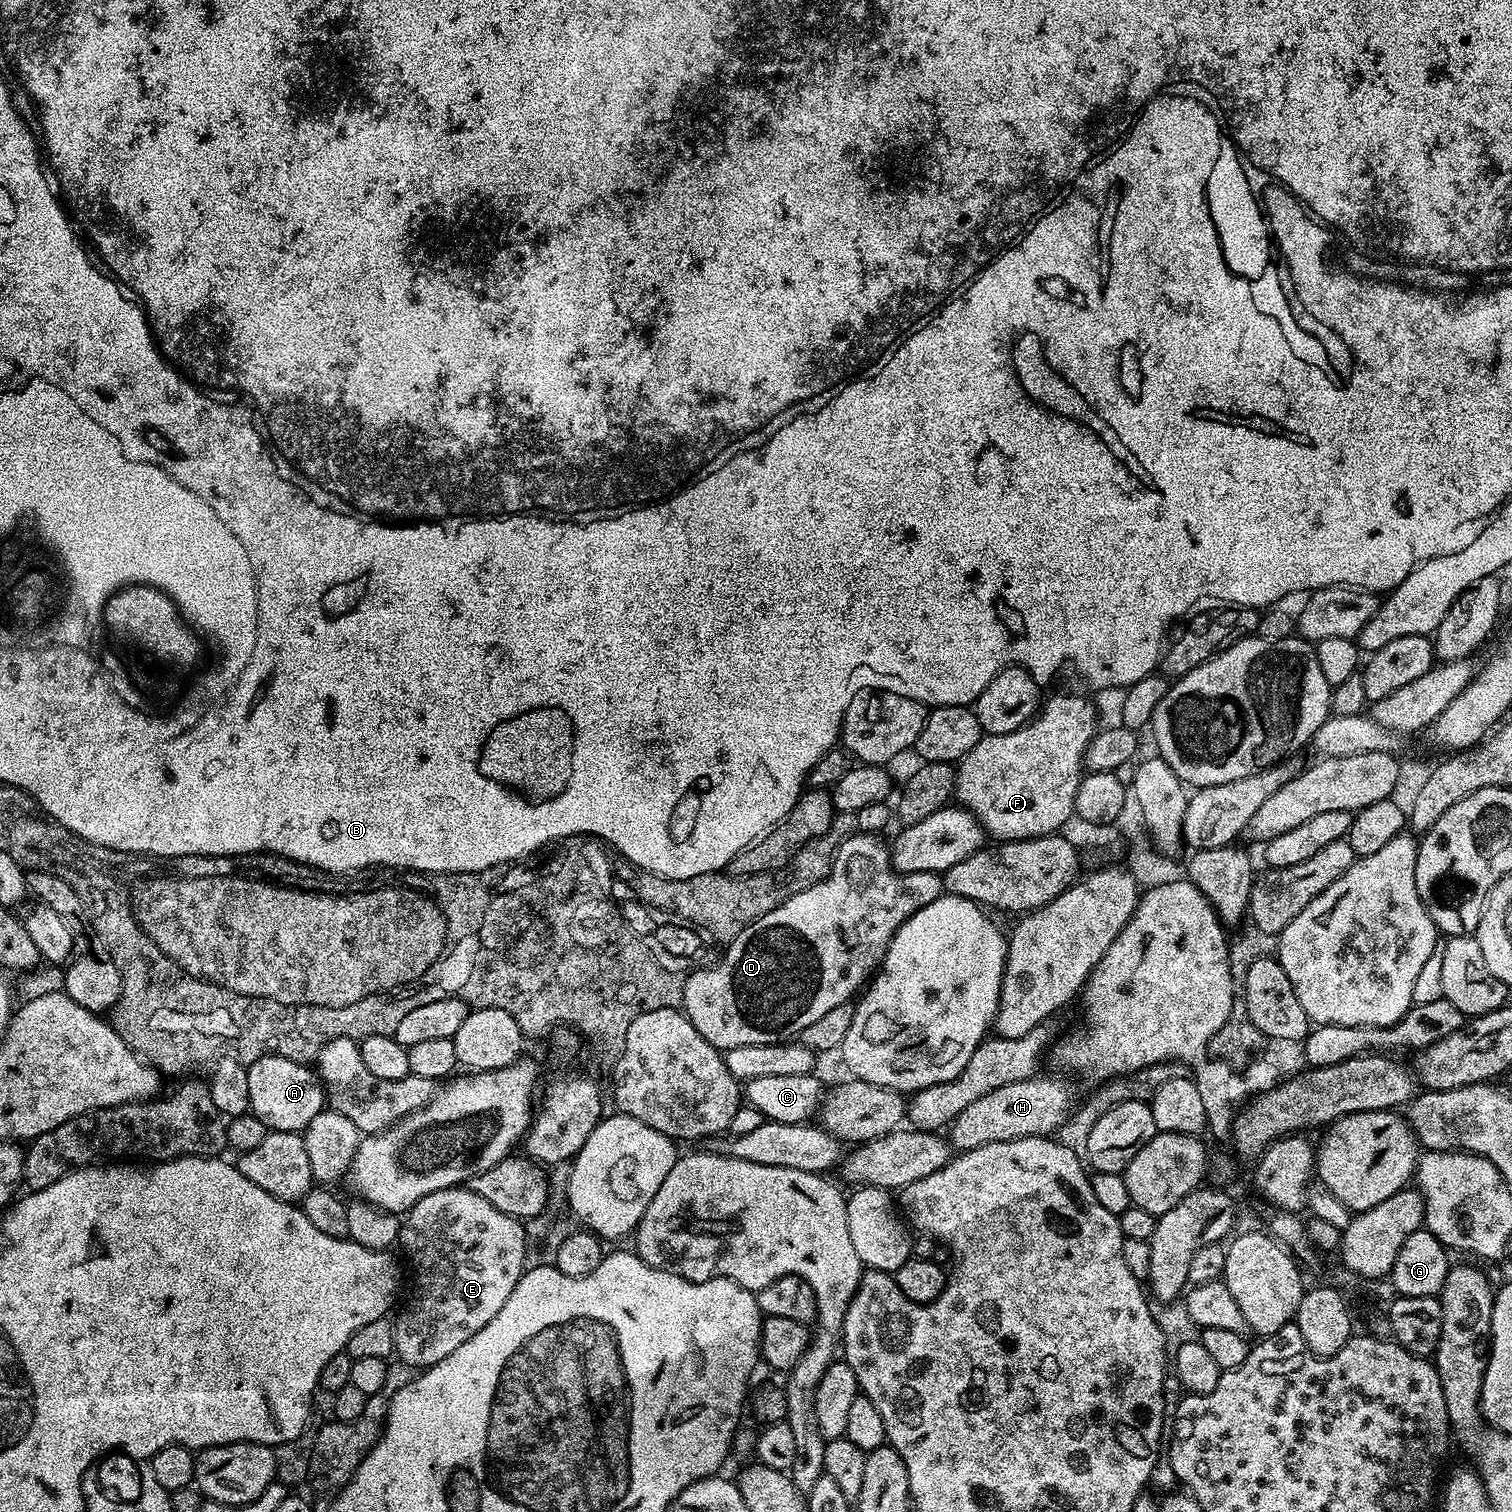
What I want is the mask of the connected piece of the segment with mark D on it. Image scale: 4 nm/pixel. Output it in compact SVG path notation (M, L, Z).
M876 834L845 836L832 863L832 872L825 880L788 896L786 902L782 902L774 910L770 910L770 914L762 914L762 918L758 918L753 924L746 926L746 930L742 930L742 934L738 934L738 938L732 940L717 963L698 968L690 973L687 982L684 984L682 1011L694 1026L694 1030L698 1030L698 1034L702 1034L702 1038L706 1038L706 1042L710 1042L715 1048L727 1050L734 1046L783 1044L799 1037L800 1032L806 1030L806 1026L814 1026L814 1022L818 1022L818 1018L822 1018L822 1014L834 1010L834 1006L849 1003L865 987L869 977L879 969L880 961L883 960L897 930L913 914L922 910L922 906L930 906L930 902L934 902L939 896L945 895L944 877L941 873L898 872L892 865L892 853L889 845L883 844L880 839L881 837Z

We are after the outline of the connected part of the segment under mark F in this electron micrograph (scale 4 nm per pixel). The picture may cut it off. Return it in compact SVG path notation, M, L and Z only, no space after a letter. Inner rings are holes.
M1052 696L1043 701L1038 715L1010 734L981 735L978 746L959 761L954 800L975 818L989 837L1000 842L1033 840L1061 831L1068 819L1073 819L1080 777L1085 771L1084 755L1096 737L1096 708L1084 696Z

